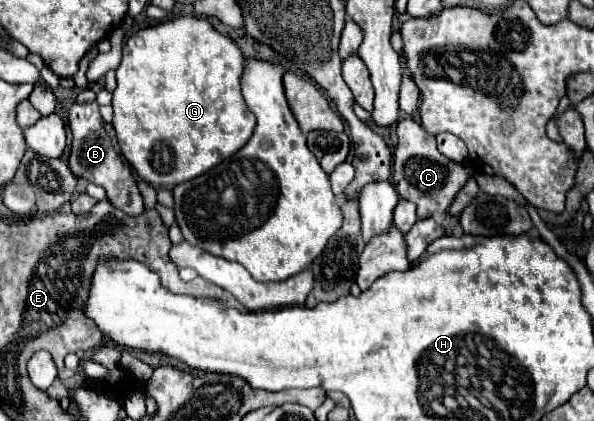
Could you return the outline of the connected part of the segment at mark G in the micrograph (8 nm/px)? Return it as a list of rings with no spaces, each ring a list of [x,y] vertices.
[[[180,16],[176,20],[168,20],[150,28],[142,28],[136,34],[132,34],[122,50],[122,62],[116,70],[116,90],[114,90],[114,98],[112,98],[112,108],[114,108],[114,130],[116,130],[116,138],[122,150],[122,156],[130,162],[130,166],[138,172],[138,176],[142,180],[146,180],[148,184],[156,186],[156,188],[174,188],[182,182],[188,182],[208,170],[212,170],[216,164],[220,164],[224,158],[236,154],[252,136],[254,126],[256,126],[256,116],[246,108],[242,92],[240,92],[240,76],[244,70],[244,54],[240,52],[240,48],[226,36],[222,36],[220,32],[216,32],[210,22],[196,18],[196,16]]]

